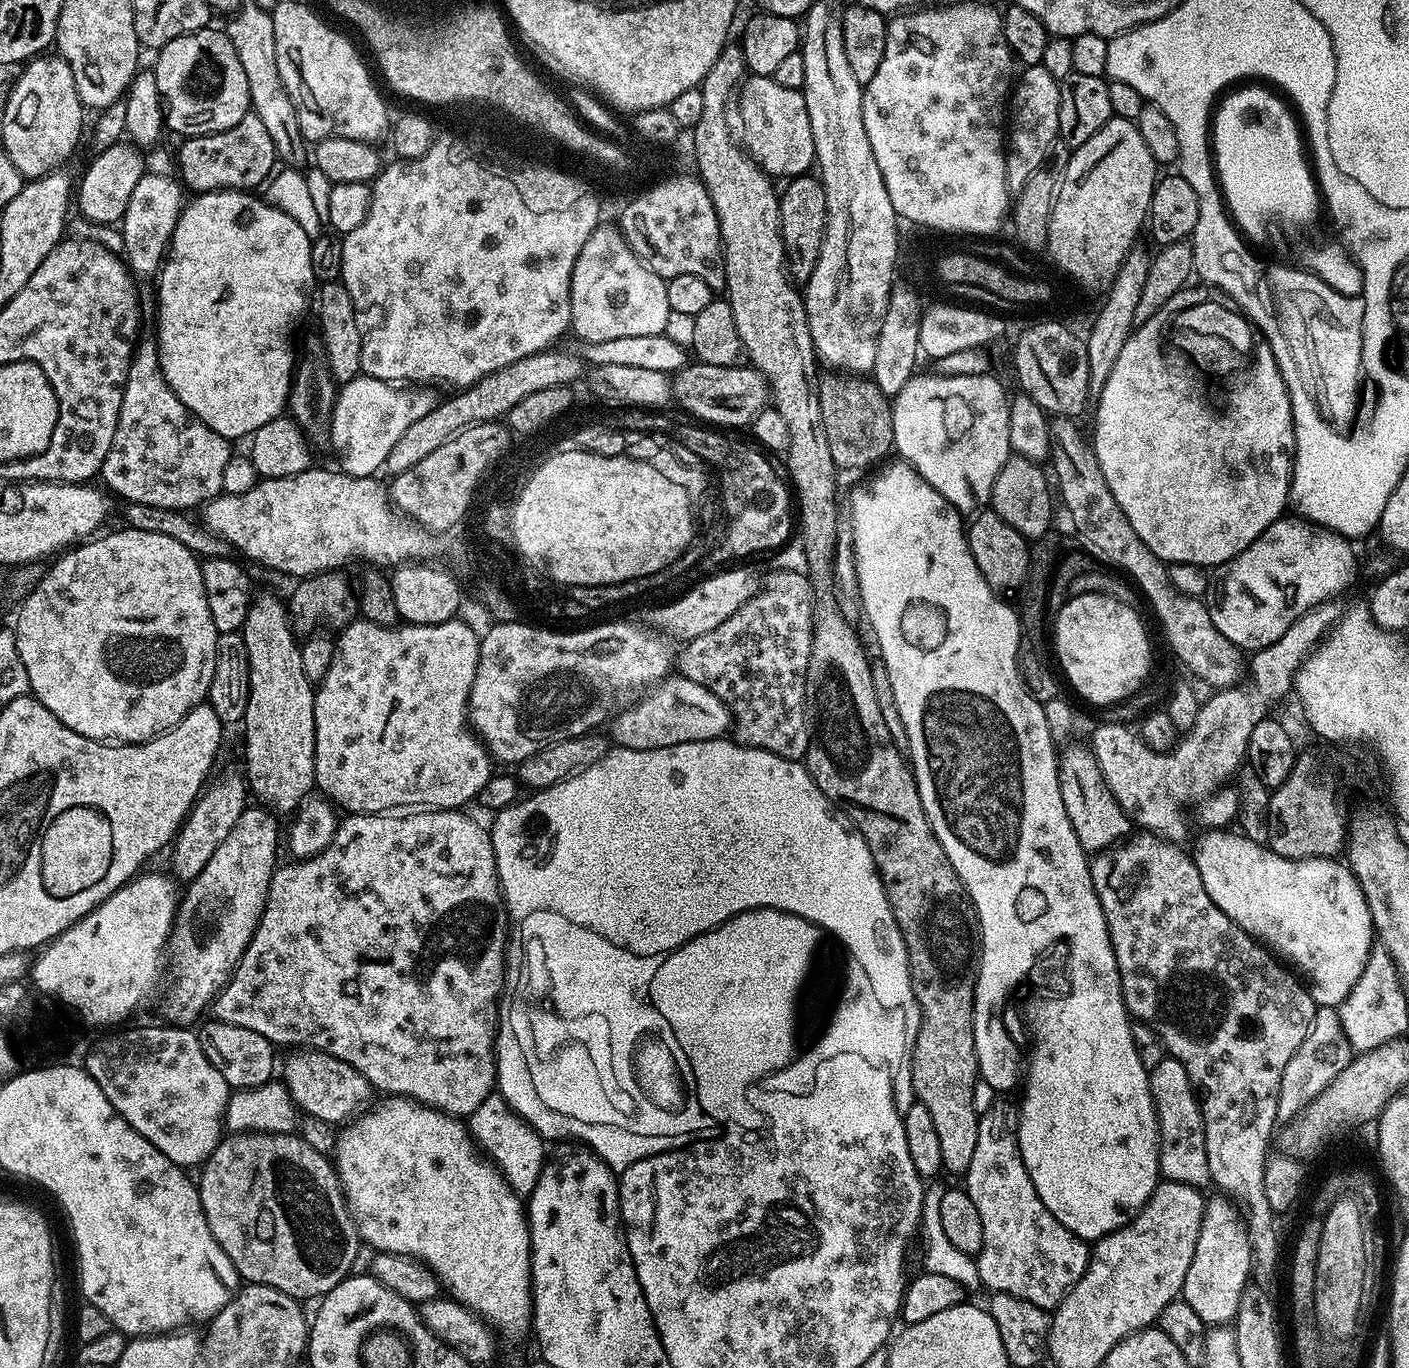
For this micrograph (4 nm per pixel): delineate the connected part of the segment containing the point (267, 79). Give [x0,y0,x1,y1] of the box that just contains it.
[226,2,306,170]

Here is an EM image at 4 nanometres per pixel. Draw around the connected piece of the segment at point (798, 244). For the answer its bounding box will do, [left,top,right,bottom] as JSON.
[780,175,828,282]

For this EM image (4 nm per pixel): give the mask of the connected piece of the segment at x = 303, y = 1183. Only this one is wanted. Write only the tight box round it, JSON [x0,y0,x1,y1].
[198,1131,358,1298]

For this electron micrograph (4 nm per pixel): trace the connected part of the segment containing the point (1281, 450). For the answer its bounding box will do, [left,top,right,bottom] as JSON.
[1094,286,1296,570]

